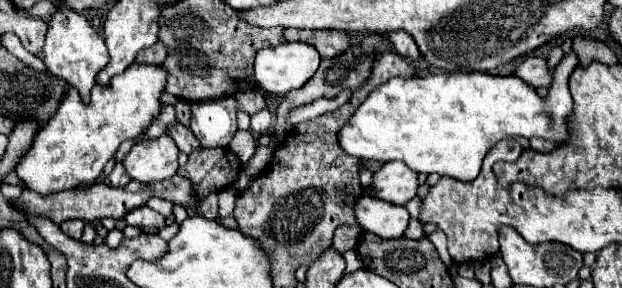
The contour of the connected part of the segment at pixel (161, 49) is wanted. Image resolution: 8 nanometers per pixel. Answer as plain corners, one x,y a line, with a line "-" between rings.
157,41
153,47
141,51
135,61
137,63
147,63
147,65
161,65
165,61
165,57
167,57
167,49
161,41

